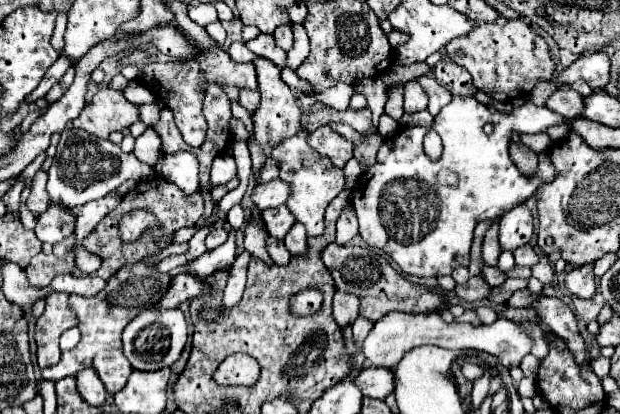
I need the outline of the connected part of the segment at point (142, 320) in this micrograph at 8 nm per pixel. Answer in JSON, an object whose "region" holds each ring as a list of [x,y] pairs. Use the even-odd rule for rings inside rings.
{"region":[[[146,309],[122,333],[124,357],[138,371],[158,371],[178,361],[188,339],[186,319],[180,309]]]}

